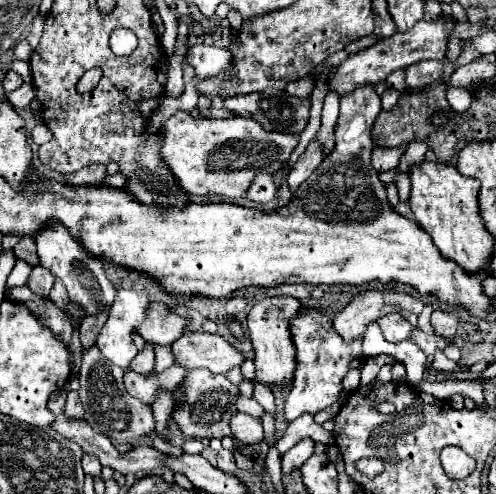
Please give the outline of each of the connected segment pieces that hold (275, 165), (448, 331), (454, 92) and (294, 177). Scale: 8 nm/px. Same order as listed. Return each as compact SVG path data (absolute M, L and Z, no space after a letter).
M176 112L162 128L160 158L176 176L182 192L188 194L218 194L224 198L240 198L246 194L254 176L260 172L274 174L288 160L298 144L298 134L266 132L256 120L248 118L194 118L188 112Z
M432 312L432 328L436 330L438 336L444 336L444 340L448 340L448 344L454 342L454 334L456 334L456 326L458 326L458 318L454 314L446 314L446 312Z
M450 88L448 90L448 102L454 108L454 112L466 112L472 104L474 96L466 88Z
M314 138L314 140L310 140L306 152L298 158L298 162L294 164L294 168L292 168L290 174L288 174L288 186L290 186L290 190L294 192L294 190L320 166L322 160L324 160L324 148L322 148L322 144Z

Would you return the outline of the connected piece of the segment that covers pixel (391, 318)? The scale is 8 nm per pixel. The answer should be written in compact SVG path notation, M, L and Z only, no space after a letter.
M388 314L378 320L378 326L388 342L402 342L408 338L412 326L400 314Z

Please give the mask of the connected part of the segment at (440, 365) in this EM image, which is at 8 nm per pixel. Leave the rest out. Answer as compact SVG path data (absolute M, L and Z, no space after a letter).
M438 351L435 354L432 369L447 372L462 371L459 364L446 358L442 351Z

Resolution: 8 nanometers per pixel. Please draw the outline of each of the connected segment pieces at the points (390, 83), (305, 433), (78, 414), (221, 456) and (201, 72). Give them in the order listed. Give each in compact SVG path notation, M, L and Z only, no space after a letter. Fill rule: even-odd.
M400 70L400 72L392 72L392 74L386 78L386 86L404 92L404 90L406 90L406 84L404 84L404 70Z
M302 414L294 422L290 422L290 426L282 434L282 438L278 438L274 448L280 454L286 454L296 442L300 442L300 438L308 438L308 436L314 442L324 442L324 444L330 444L330 440L334 442L334 436L330 432L326 432L322 426L318 426L310 414Z
M68 392L68 400L66 400L66 414L68 414L68 416L74 416L74 418L82 418L84 408L82 408L82 404L80 404L78 392Z
M220 450L218 452L218 464L216 464L220 470L228 472L228 474L234 474L236 472L236 462L234 462L234 456L232 456L232 450Z
M194 44L188 48L186 62L196 70L198 78L206 78L206 76L214 76L214 74L230 68L232 54L226 48Z

